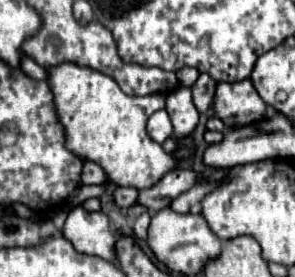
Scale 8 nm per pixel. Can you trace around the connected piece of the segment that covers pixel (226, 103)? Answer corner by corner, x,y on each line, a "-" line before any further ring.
250,79
238,83
218,83
214,111
224,125
236,127
262,119
266,115
266,103

